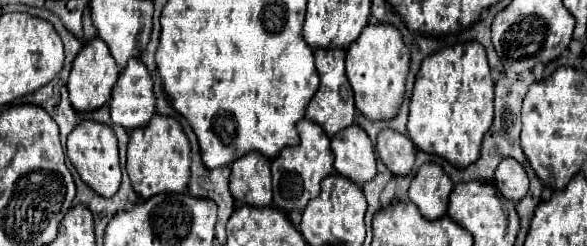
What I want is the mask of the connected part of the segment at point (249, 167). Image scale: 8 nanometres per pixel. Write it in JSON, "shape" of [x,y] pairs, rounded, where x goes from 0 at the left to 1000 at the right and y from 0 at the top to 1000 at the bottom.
{"shape":[[[417,626],[394,675],[390,772],[400,813],[424,837],[458,837],[462,780],[462,691],[458,650],[448,626]]]}

